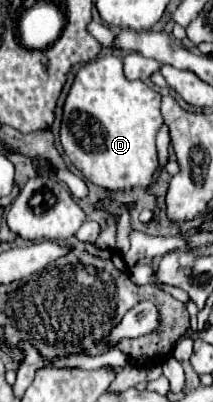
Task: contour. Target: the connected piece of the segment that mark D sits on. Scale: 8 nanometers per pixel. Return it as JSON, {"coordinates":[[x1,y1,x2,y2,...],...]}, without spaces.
{"coordinates":[[103,53,97,59,81,65,75,73,73,85,63,103,63,119,59,131,61,147,65,149,71,163,95,185,101,185,109,191,119,191,119,189,125,191,125,189,133,189,135,185,147,187,157,169,155,137,163,125,159,105,161,105,161,95,157,91,153,91,143,81,125,79,123,63,119,55]]}

